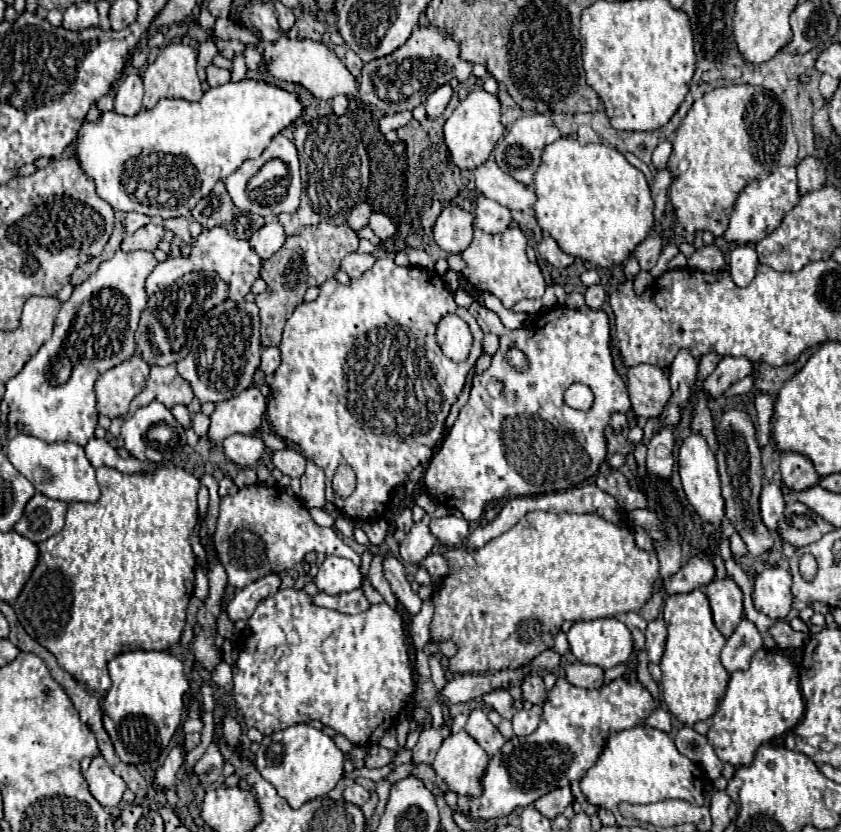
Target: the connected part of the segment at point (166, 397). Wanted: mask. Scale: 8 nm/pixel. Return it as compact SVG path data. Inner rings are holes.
M152 366L150 368L150 378L148 386L132 400L130 404L130 414L134 414L138 408L148 406L150 402L160 402L166 408L172 408L176 404L188 406L194 398L194 392L190 384L176 372L176 366Z

